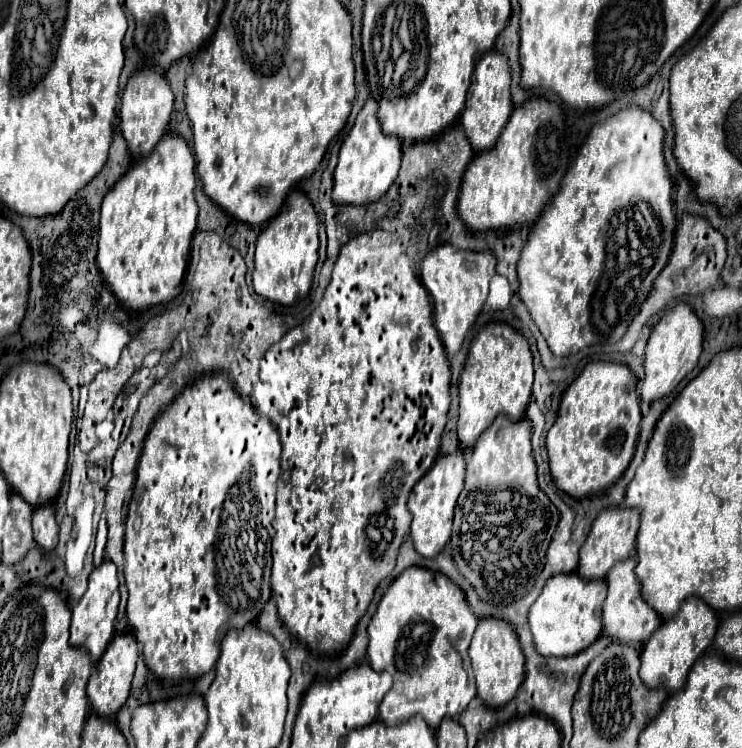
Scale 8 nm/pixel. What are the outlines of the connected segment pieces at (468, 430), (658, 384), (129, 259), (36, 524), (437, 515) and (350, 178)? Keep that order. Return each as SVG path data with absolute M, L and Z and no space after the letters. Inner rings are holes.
M487 323L473 339L459 379L459 423L457 433L463 447L473 447L477 437L503 413L507 419L525 415L533 385L533 355L529 343L505 323Z
M677 303L673 309L665 311L661 321L653 327L645 349L645 381L641 385L641 399L651 403L669 395L677 383L689 375L703 351L703 323L695 315L693 307L687 303Z
M167 133L153 149L149 157L133 163L129 173L113 185L105 195L99 219L99 253L97 265L103 279L115 293L115 297L131 309L147 309L157 303L165 303L181 293L183 275L189 261L189 245L197 227L197 203L195 203L195 157L181 135Z
M51 505L37 507L33 511L33 535L35 535L35 543L43 551L51 551L57 545L57 533L59 533L59 525L57 525L53 507Z
M457 451L449 455L439 455L431 465L431 469L415 483L407 507L413 515L411 539L417 553L421 553L423 557L437 557L447 545L447 541L451 539L453 509L463 489L463 479L465 479L465 459L463 453Z
M367 99L365 107L359 111L353 129L339 149L339 161L333 173L333 201L343 205L365 205L377 201L389 185L395 181L401 163L401 139L387 137L377 121L377 101Z

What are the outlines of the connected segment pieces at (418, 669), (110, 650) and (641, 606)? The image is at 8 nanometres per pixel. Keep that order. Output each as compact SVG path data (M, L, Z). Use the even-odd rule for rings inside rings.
M425 567L405 569L387 587L381 597L375 615L371 617L367 635L367 661L375 671L387 671L393 677L391 689L385 693L379 719L385 725L399 725L413 715L421 715L431 729L435 729L445 715L459 717L475 697L475 677L467 655L471 635L477 627L465 593L443 573L429 571ZM407 625L429 625L429 637L423 637L423 645L413 657L397 657L397 645Z
M133 633L115 635L113 641L107 645L103 657L97 661L97 671L91 675L89 685L87 685L87 697L89 697L91 709L93 709L95 715L111 719L121 709L121 705L127 701L131 681L133 681L135 663L137 663L137 657L139 657L137 653L139 653L139 645L137 645L137 639L135 639Z
M635 559L619 561L605 577L609 591L603 605L603 631L611 639L631 645L643 645L657 629L657 625L661 625L661 617L657 617L657 613L653 613L653 609L641 597L641 585L637 585L637 577L633 577L633 565L637 565Z

